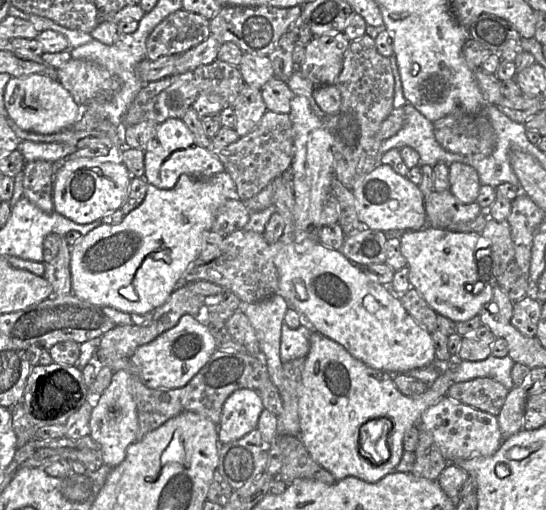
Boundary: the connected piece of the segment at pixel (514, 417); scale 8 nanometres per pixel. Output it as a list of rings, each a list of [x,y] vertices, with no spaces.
[[[514,386],[509,390],[497,416],[503,440],[524,429],[523,418],[527,397],[522,386]]]

